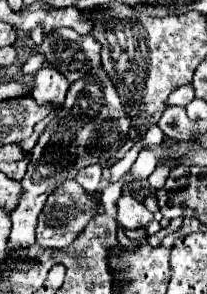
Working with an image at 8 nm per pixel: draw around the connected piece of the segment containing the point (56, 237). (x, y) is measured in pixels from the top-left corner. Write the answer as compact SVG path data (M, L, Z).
M64 180L64 184L48 196L48 202L38 218L36 228L36 244L42 248L56 248L62 250L70 246L76 236L86 228L86 224L94 218L94 194L86 194L82 186L76 184L76 180Z

